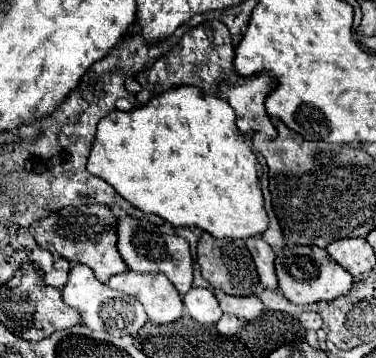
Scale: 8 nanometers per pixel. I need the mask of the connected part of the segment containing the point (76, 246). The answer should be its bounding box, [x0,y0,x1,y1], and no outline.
[30,205,128,281]

